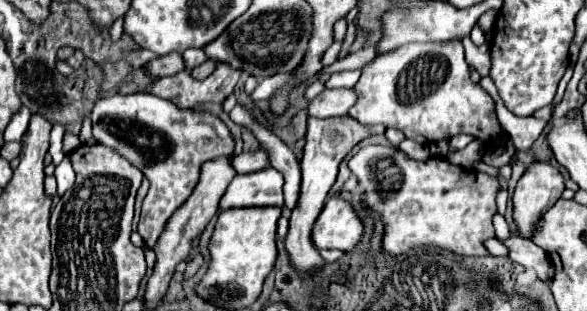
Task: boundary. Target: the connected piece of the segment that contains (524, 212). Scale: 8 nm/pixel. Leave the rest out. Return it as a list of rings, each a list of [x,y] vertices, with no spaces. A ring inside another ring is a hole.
[[[533,162],[513,194],[513,218],[519,226],[519,234],[529,238],[537,220],[561,198],[565,180],[557,168],[547,162]]]

